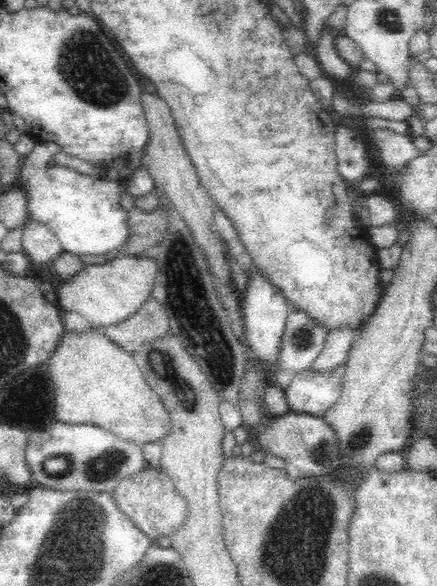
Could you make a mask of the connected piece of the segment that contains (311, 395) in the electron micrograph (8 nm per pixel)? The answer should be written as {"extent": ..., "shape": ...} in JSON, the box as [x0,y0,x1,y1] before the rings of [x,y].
{"extent":[285,365,343,417],"shape":[[[343,365],[316,377],[298,372],[285,392],[288,406],[292,411],[320,417],[336,401],[342,374]]]}

